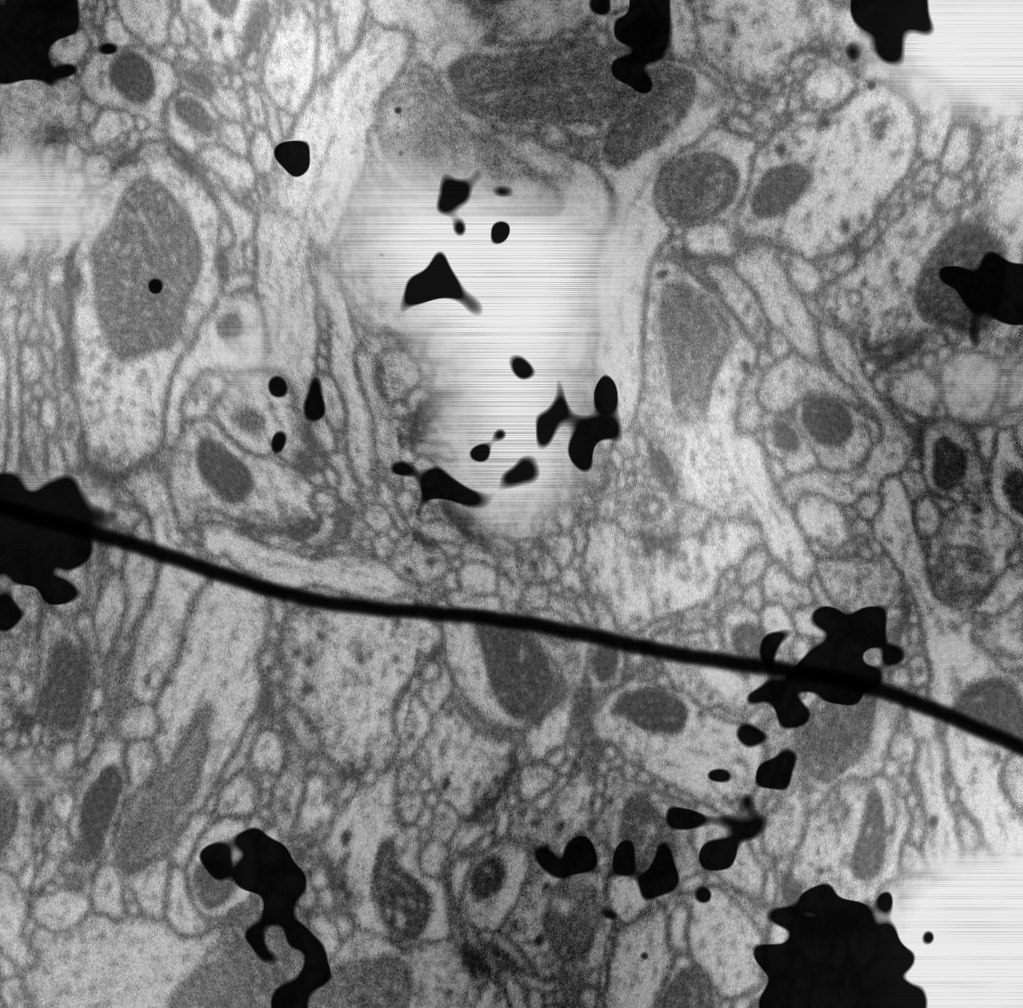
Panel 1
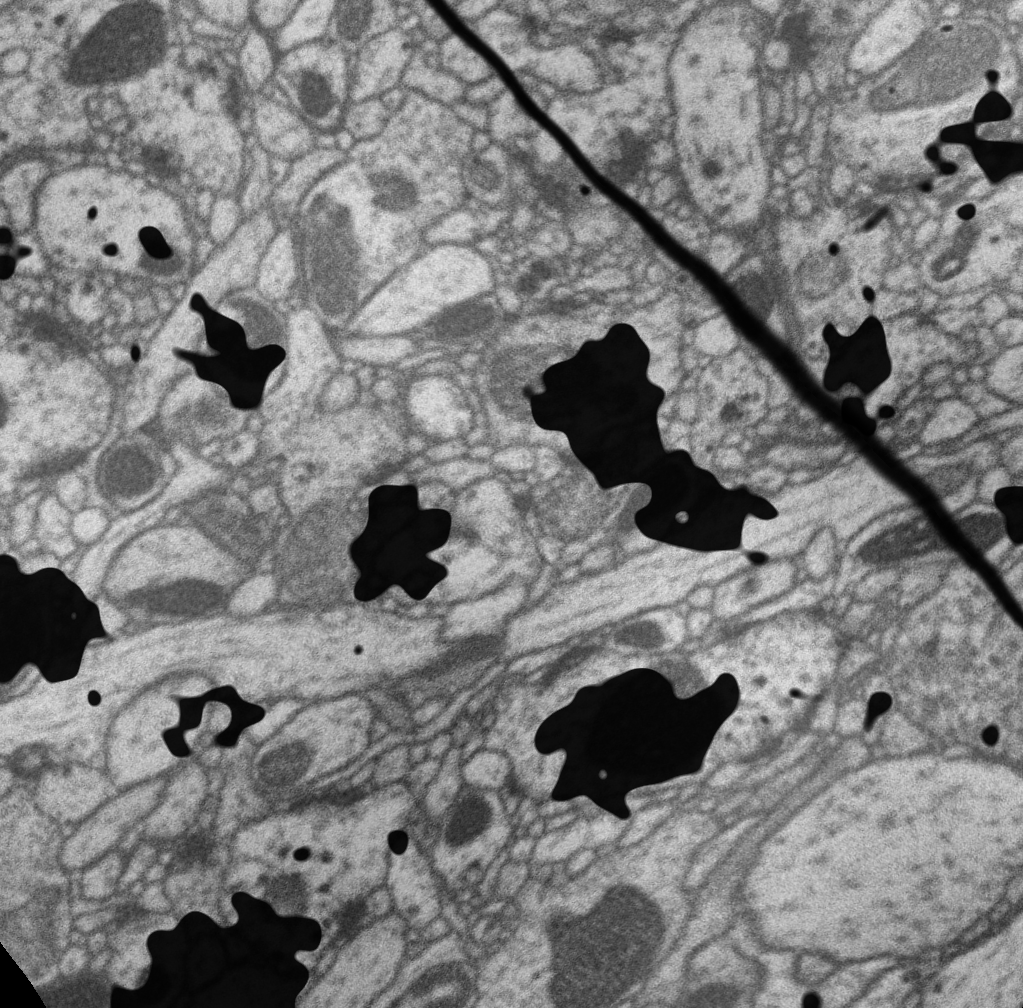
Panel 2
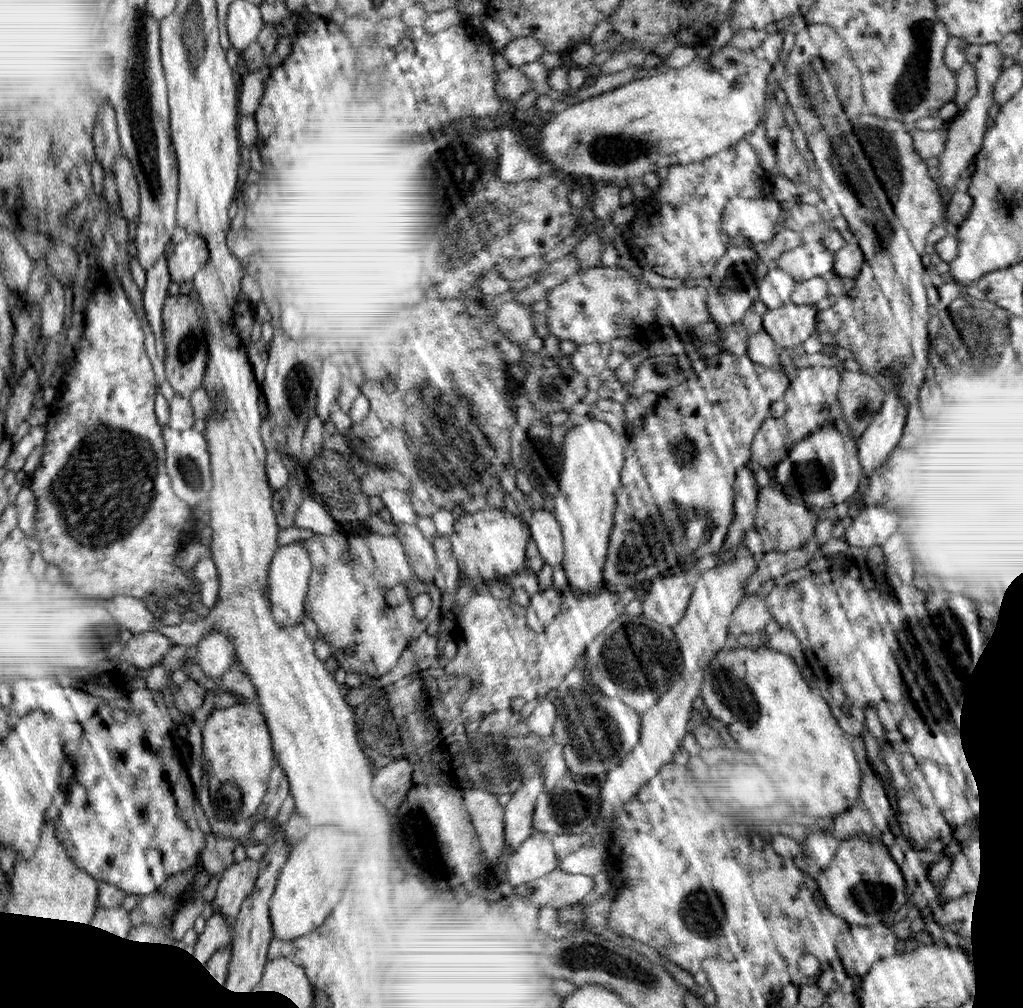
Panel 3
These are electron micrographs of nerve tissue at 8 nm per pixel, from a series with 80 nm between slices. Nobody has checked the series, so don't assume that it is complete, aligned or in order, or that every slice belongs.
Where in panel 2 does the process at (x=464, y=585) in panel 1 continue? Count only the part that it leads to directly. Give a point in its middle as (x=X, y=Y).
(x=716, y=335)

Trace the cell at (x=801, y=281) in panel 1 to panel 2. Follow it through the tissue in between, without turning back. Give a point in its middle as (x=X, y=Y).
(x=224, y=219)

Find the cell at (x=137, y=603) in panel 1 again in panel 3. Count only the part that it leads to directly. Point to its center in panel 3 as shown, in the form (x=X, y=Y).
(x=128, y=186)

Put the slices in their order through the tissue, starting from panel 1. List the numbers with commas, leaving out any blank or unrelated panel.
1, 3, 2

